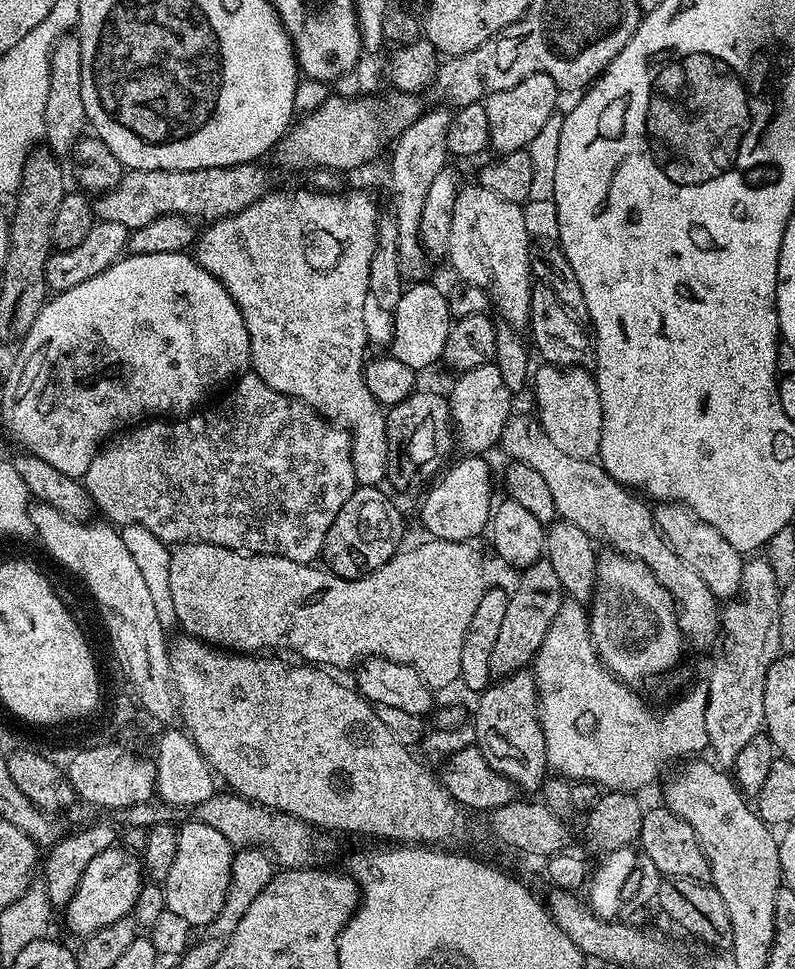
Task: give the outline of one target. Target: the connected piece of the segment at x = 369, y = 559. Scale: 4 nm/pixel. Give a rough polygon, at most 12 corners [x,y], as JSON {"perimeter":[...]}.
{"perimeter":[[380,486],[357,487],[326,534],[343,580],[381,568],[404,516]]}

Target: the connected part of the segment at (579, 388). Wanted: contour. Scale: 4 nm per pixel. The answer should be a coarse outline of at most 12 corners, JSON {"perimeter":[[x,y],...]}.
{"perimeter":[[584,366],[535,369],[538,423],[562,454],[591,460],[602,402]]}

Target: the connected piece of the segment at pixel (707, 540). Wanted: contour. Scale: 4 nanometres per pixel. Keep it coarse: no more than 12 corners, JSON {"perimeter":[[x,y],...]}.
{"perimeter":[[685,504],[655,505],[668,545],[717,601],[737,597],[745,557]]}

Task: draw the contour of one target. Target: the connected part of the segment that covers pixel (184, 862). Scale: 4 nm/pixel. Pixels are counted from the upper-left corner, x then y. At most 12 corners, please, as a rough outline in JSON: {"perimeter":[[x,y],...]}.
{"perimeter":[[193,818],[176,834],[165,909],[206,926],[230,886],[234,847]]}

